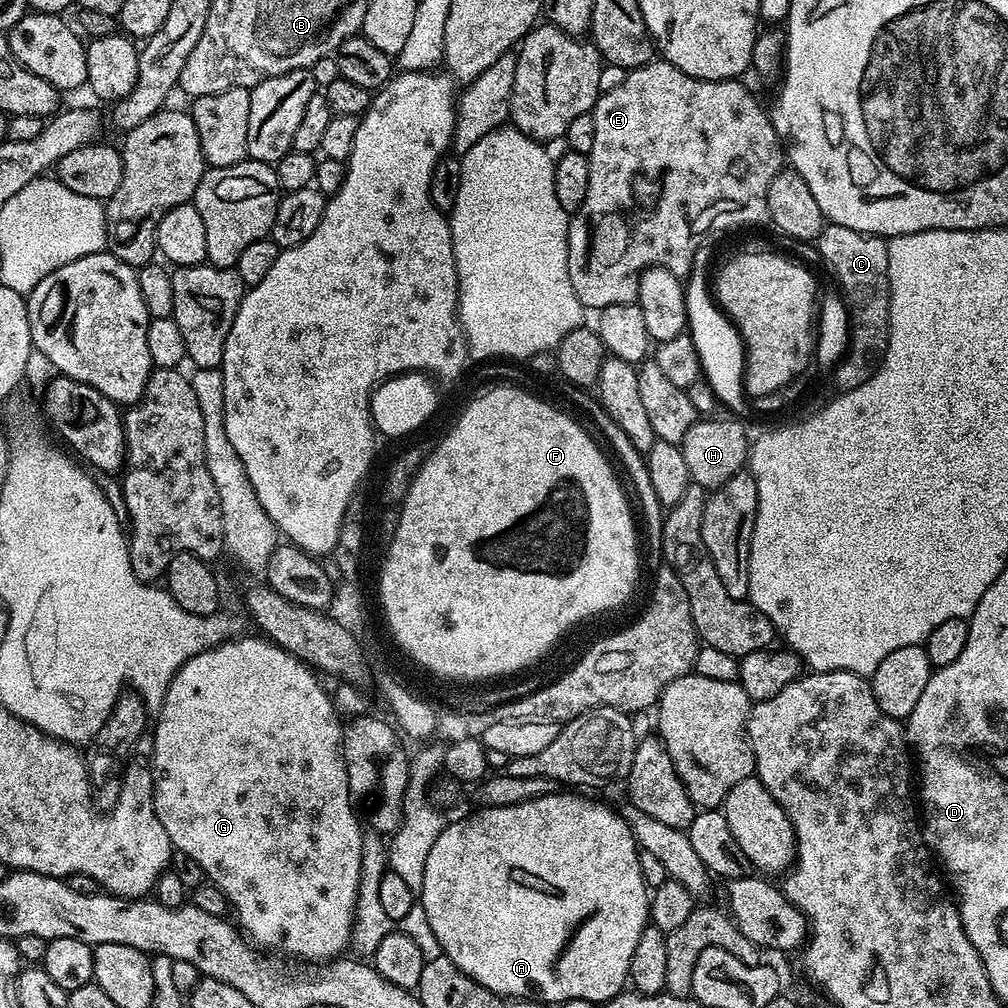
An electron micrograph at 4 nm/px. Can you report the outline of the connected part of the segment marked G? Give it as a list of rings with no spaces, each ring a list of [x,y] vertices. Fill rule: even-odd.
[[[237,635],[222,644],[215,644],[210,650],[191,656],[168,684],[166,698],[154,720],[156,733],[152,736],[150,767],[154,810],[158,814],[158,822],[162,822],[170,838],[173,849],[198,862],[205,877],[227,898],[234,916],[236,912],[235,923],[253,945],[261,949],[273,948],[274,951],[285,952],[288,956],[297,956],[298,959],[304,960],[300,962],[335,960],[343,953],[340,952],[343,948],[349,947],[352,938],[366,835],[361,817],[354,807],[354,797],[348,781],[348,767],[344,761],[342,717],[336,712],[330,692],[320,685],[321,677],[304,661],[261,635],[244,635]]]

